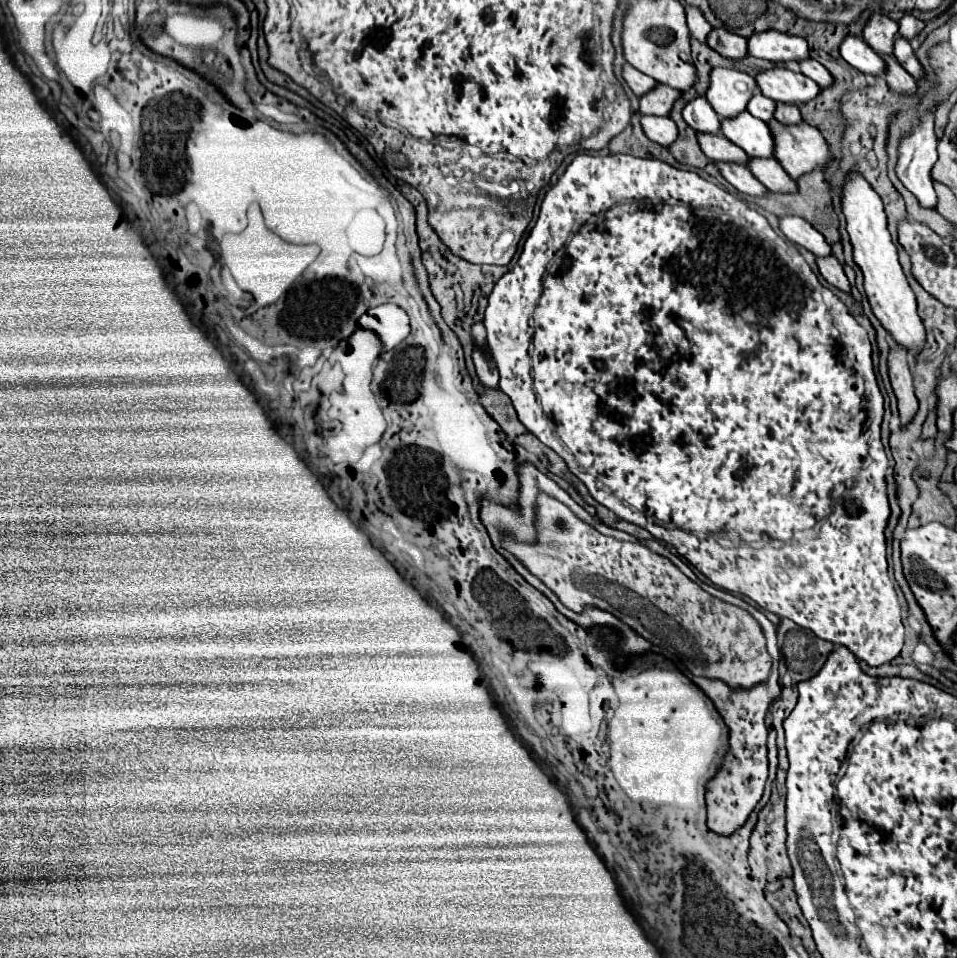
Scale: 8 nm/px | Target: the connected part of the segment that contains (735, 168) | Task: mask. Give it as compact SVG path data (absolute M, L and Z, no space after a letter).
M716 162L718 170L722 172L722 176L736 188L740 190L742 194L750 194L750 196L766 196L770 194L768 188L764 188L764 184L760 184L760 180L756 180L756 176L752 176L752 172L748 172L746 166L742 164L722 164L722 162Z

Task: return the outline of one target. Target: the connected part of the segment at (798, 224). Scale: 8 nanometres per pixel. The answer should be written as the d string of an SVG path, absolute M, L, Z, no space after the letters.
M784 216L784 218L780 218L780 230L784 232L784 236L790 242L794 242L798 246L804 246L816 258L832 254L832 248L826 242L826 238L816 228L812 228L812 224L808 224L804 218Z

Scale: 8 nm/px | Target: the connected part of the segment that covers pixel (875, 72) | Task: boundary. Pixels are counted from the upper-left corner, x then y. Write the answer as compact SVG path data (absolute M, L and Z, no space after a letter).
M848 36L840 46L840 54L850 66L858 68L866 76L884 76L884 72L888 70L884 58L878 52L874 52L862 38Z

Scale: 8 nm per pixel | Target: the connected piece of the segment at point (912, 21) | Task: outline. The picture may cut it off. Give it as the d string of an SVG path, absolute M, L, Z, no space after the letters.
M906 14L906 16L898 22L898 26L900 26L900 36L904 36L906 40L916 38L916 36L924 30L924 22L918 20L918 18L914 18L912 14Z

